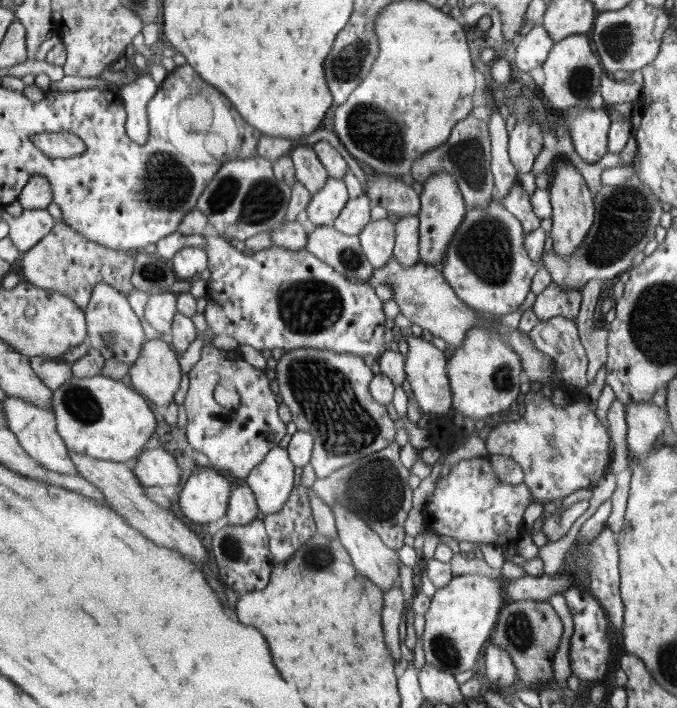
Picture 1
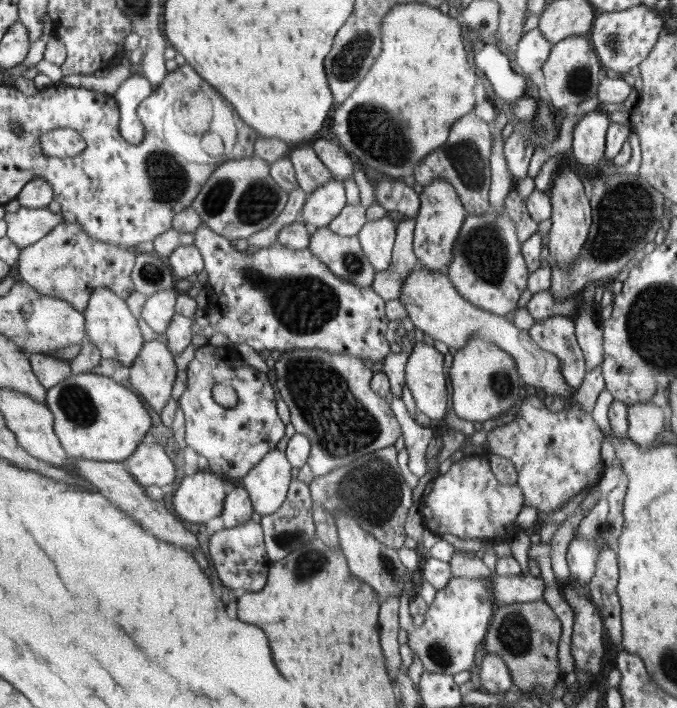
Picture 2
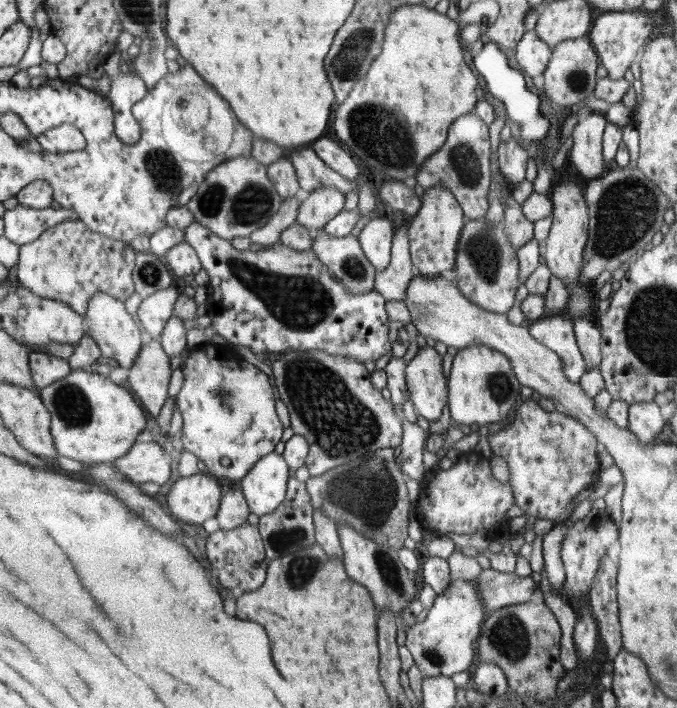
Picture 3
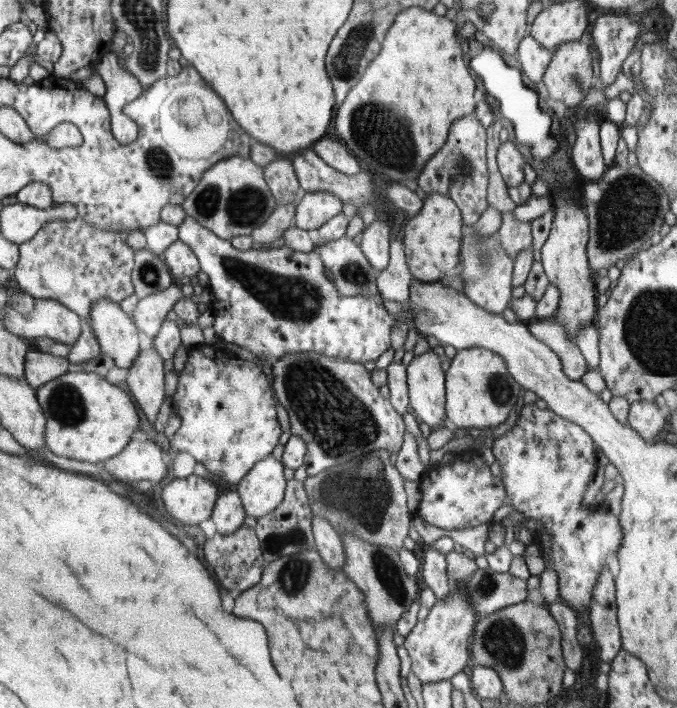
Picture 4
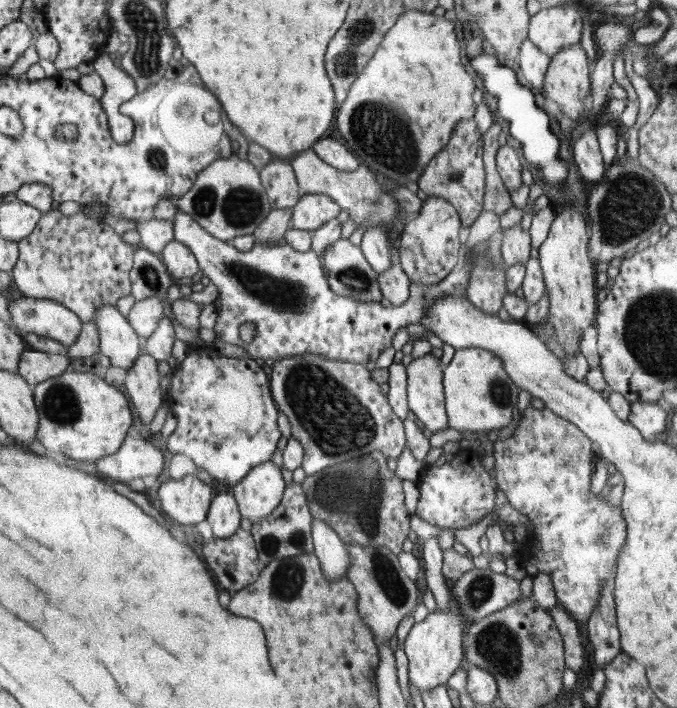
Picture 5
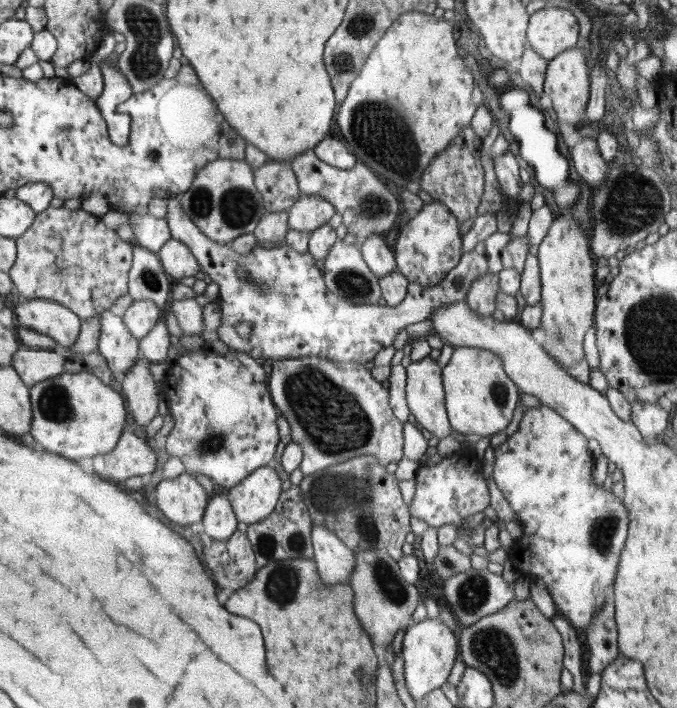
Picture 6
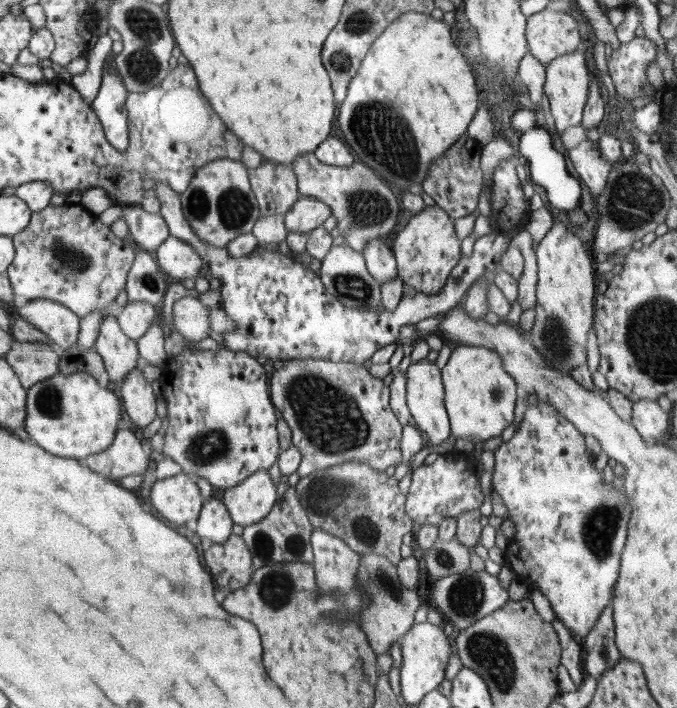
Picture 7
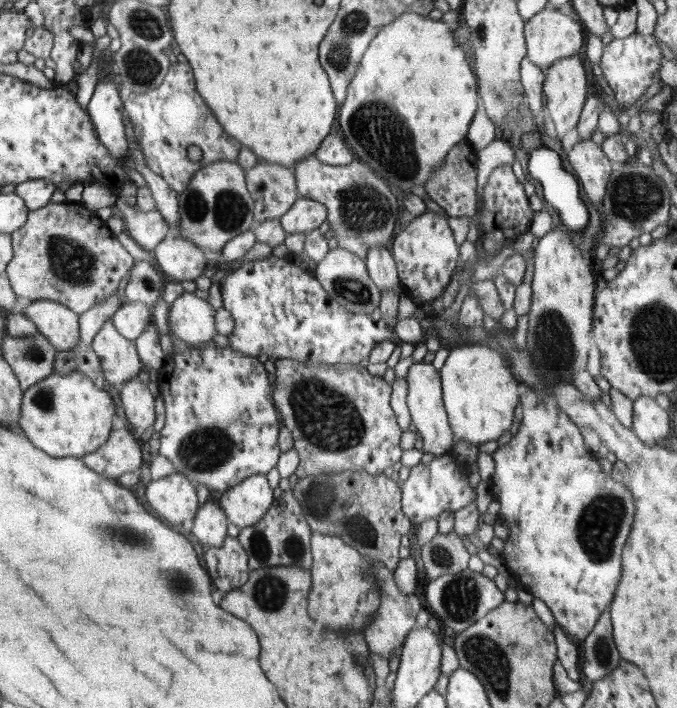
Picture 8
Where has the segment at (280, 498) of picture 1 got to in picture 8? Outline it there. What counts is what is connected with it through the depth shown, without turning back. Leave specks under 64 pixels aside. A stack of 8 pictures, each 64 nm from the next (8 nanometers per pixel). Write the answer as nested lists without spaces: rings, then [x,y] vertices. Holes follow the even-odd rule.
[[[264,474],[250,476],[220,496],[220,508],[239,529],[259,522],[272,508],[274,492]]]

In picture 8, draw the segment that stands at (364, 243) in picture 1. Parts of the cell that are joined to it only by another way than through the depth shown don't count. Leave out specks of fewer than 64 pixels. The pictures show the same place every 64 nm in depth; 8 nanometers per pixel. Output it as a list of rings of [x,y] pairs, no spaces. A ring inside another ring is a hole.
[[[376,245],[370,248],[365,265],[370,273],[369,277],[375,281],[381,292],[394,291],[398,296],[404,293],[394,257],[386,247]]]

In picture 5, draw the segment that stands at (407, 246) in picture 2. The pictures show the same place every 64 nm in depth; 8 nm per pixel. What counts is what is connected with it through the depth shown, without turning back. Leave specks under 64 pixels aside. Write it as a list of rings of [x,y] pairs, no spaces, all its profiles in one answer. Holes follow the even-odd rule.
[[[391,247],[392,266],[378,275],[379,288],[393,306],[404,304],[409,297],[411,280],[400,262],[399,248]]]

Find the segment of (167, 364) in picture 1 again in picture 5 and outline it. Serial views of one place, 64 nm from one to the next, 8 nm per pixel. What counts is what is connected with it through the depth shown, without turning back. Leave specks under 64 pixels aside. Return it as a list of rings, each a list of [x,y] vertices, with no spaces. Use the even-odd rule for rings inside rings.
[[[144,353],[125,376],[126,392],[131,398],[133,409],[140,416],[142,423],[150,425],[156,416],[156,410],[162,404],[160,390],[160,372],[158,361],[150,353]]]

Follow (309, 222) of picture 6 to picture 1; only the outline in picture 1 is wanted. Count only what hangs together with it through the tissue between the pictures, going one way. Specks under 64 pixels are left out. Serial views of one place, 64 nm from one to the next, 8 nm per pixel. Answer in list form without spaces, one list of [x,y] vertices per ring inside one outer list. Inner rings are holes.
[[[328,178],[320,191],[311,195],[306,207],[308,218],[317,226],[330,225],[341,214],[340,210],[348,202],[348,190],[342,180]]]

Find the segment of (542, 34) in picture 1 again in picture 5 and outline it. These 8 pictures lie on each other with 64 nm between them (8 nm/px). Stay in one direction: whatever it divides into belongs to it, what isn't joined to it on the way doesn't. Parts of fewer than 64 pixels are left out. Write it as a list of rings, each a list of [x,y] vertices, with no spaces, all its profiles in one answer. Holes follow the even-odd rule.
[[[524,40],[519,61],[526,81],[532,83],[534,89],[542,91],[551,56],[543,53],[532,41]]]

